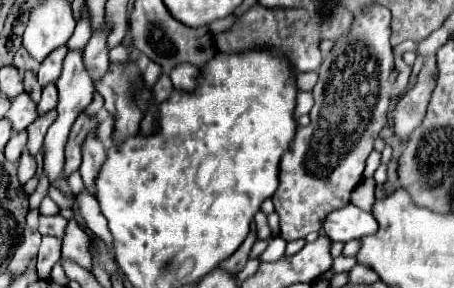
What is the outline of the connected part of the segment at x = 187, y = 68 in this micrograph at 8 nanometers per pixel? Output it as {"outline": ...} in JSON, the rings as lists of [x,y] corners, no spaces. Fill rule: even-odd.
{"outline":[[[188,62],[176,64],[176,66],[170,70],[170,78],[172,78],[174,88],[182,88],[182,90],[192,92],[192,90],[194,90],[194,86],[196,86],[198,68],[196,68],[196,66],[192,66],[192,64],[188,64]]]}

